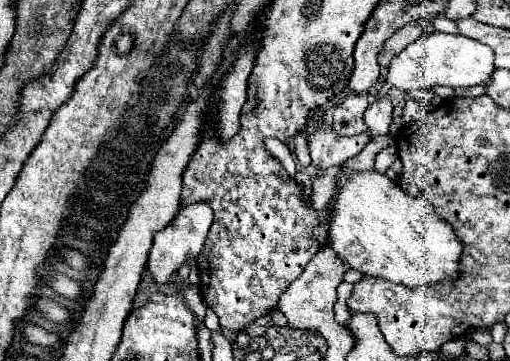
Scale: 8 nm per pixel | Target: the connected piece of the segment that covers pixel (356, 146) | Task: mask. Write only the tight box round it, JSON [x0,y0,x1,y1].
[306,107,370,169]

